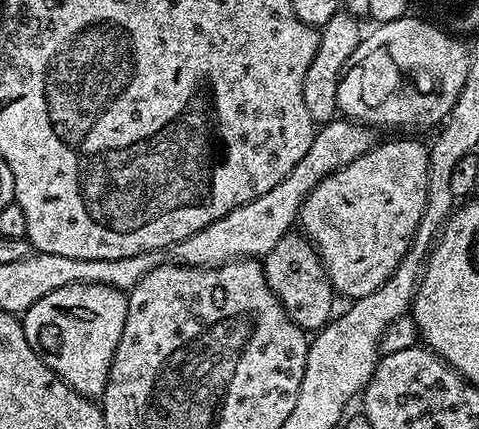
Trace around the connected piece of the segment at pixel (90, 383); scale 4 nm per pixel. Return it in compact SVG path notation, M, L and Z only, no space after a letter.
M69 283L63 289L55 289L47 293L31 309L23 313L25 336L35 349L35 353L44 361L58 377L71 389L75 389L88 399L96 400L105 391L105 382L111 369L111 361L115 349L119 345L119 337L123 337L123 325L127 321L128 294L102 283Z

